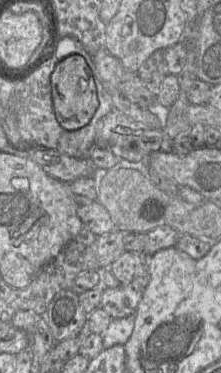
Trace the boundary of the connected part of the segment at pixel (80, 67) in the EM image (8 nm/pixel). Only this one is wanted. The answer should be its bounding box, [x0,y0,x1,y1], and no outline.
[51,54,99,131]

